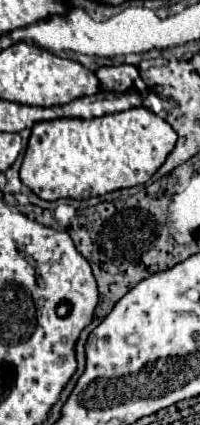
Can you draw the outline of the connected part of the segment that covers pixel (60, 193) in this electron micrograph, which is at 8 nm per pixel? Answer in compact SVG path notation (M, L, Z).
M133 107L129 111L111 113L93 119L77 119L77 117L61 117L39 121L31 129L31 137L25 149L23 165L21 165L21 181L27 185L35 195L45 201L55 199L89 199L97 195L105 195L117 189L135 187L147 183L151 175L163 165L167 155L173 151L177 135L173 127L145 107Z

